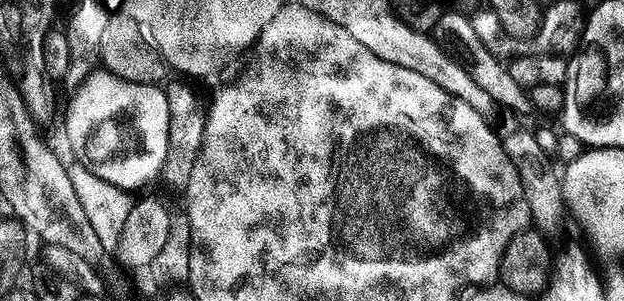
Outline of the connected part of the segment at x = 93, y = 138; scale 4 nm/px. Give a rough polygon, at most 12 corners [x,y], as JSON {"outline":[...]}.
{"outline":[[97,69],[73,95],[74,157],[127,193],[163,174],[161,86]]}

